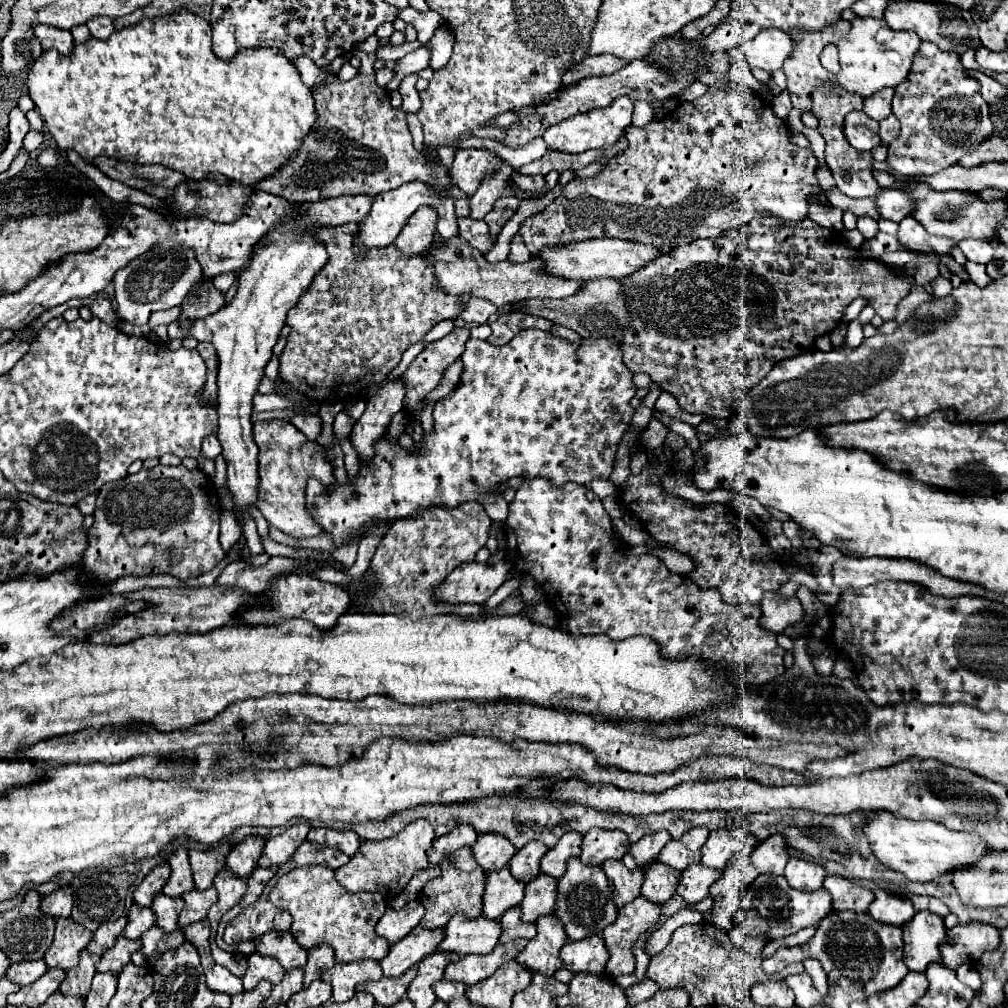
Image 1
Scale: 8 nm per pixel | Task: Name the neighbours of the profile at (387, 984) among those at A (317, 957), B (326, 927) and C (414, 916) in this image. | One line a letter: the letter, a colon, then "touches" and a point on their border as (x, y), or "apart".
A: apart
B: apart
C: apart

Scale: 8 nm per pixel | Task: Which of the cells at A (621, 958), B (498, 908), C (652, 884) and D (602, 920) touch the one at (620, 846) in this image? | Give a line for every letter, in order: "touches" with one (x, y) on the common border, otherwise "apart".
A: apart
B: apart
C: apart
D: touches (588, 864)

